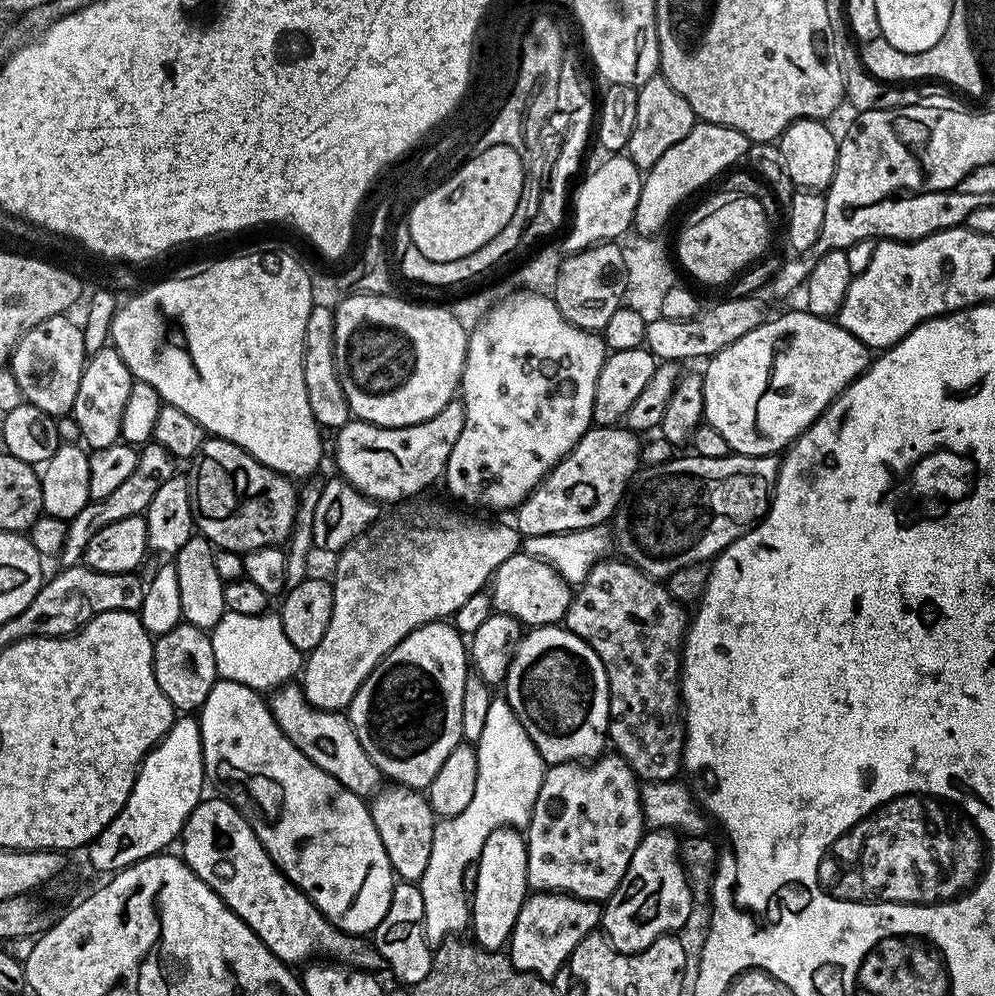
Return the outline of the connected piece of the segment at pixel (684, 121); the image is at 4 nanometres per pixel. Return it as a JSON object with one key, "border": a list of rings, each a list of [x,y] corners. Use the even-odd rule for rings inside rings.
{"border":[[[662,74],[651,76],[646,83],[638,88],[638,114],[634,118],[634,130],[630,134],[630,142],[626,149],[626,155],[634,161],[642,170],[647,170],[670,150],[670,146],[678,146],[686,134],[697,123],[694,110],[674,86]]]}

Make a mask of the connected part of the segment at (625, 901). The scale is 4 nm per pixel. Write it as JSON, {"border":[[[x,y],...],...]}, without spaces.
{"border":[[[648,830],[638,842],[638,850],[634,850],[634,858],[630,858],[626,874],[622,874],[622,882],[618,882],[614,894],[603,905],[602,932],[616,951],[641,952],[658,938],[679,933],[679,928],[691,918],[692,907],[692,888],[688,885],[688,875],[680,861],[680,840],[677,833],[671,830]]]}

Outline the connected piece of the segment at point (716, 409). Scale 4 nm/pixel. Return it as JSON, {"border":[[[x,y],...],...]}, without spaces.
{"border":[[[807,310],[784,312],[765,319],[738,342],[730,342],[703,369],[704,418],[714,426],[737,456],[776,456],[783,453],[820,415],[847,390],[870,363],[870,349],[835,319],[824,319]]]}

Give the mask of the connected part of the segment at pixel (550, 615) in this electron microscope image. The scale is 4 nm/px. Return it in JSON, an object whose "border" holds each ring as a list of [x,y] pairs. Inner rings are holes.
{"border":[[[523,550],[511,555],[493,573],[488,593],[493,611],[514,617],[528,628],[561,623],[574,595],[569,581],[564,580],[544,560]]]}

